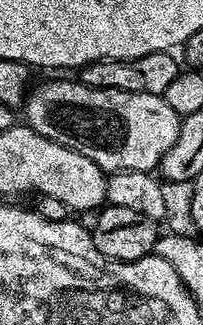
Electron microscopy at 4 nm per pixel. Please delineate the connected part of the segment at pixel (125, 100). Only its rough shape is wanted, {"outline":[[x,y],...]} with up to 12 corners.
{"outline":[[48,81],[23,120],[106,174],[155,170],[164,96]]}

